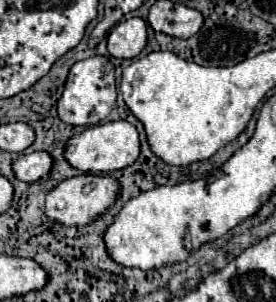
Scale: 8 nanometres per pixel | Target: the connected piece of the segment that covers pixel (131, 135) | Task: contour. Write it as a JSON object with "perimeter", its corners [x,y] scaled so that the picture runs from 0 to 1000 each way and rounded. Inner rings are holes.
{"perimeter":[[[399,401],[399,407],[312,421],[297,440],[275,440],[239,474],[232,526],[246,526],[246,540],[290,566],[391,573],[478,546],[500,526],[500,507],[507,507],[507,467],[500,467],[493,421],[471,414],[464,401]]]}

